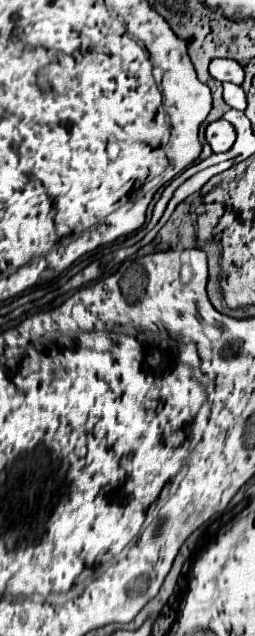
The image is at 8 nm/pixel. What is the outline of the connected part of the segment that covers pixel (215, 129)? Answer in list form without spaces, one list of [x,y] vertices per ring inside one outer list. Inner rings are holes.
[[[218,119],[206,127],[206,141],[210,143],[214,153],[228,151],[234,145],[234,139],[236,139],[234,127],[224,119]]]

